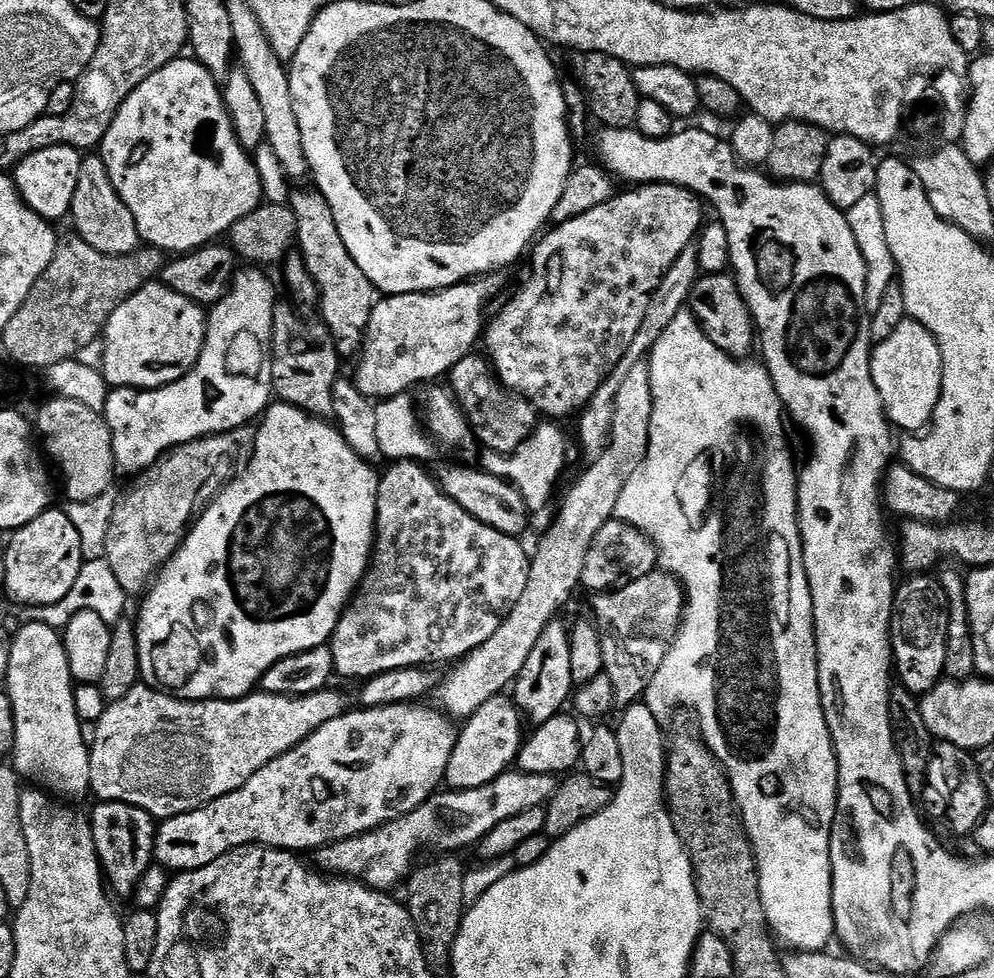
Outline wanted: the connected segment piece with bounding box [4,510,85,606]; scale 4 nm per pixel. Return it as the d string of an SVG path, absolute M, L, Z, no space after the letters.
M49 510L29 523L32 528L44 528L44 524L52 524L52 528L60 528L60 532L64 532L64 548L60 548L60 552L64 552L64 556L60 556L64 564L60 564L60 568L48 568L48 564L36 564L36 540L20 548L20 536L12 532L8 540L8 549L4 552L4 588L8 591L9 598L17 600L15 603L20 606L56 604L70 592L78 579L80 568L85 564L82 541L73 522L70 522L70 518L62 510L56 512Z

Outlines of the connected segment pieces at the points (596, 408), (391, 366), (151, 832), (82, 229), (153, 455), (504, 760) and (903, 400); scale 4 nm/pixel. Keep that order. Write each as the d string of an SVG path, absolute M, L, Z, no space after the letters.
M692 246L682 250L682 254L674 262L674 266L670 266L670 270L666 270L658 290L654 290L654 294L650 298L650 306L646 306L646 318L642 318L642 326L638 326L638 334L634 334L634 342L630 342L624 359L618 362L618 366L608 376L607 380L604 381L604 384L598 386L598 390L590 398L587 406L579 413L580 448L588 455L588 458L600 456L602 450L606 450L608 435L610 434L612 411L614 410L614 398L618 394L618 386L622 386L626 374L632 367L635 364L641 363L651 353L653 346L656 345L658 338L662 334L662 330L666 330L666 326L670 326L670 322L674 320L677 314L685 311L690 290L696 285L700 275L701 270L698 266L696 250Z
M476 278L471 282L456 284L453 288L443 288L440 292L411 292L401 296L385 295L372 305L368 330L364 343L358 353L360 365L356 368L354 387L363 396L373 402L388 400L400 393L412 390L415 384L424 384L427 380L436 382L447 377L448 373L462 358L473 355L472 348L481 339L486 327L484 307L492 300L496 284L492 278Z
M105 800L97 805L90 815L90 823L104 879L113 893L116 891L120 896L131 897L139 880L154 864L157 821L146 810L122 802Z
M98 154L87 155L80 163L69 215L76 230L75 235L98 253L106 256L128 256L141 247L140 235L126 217L124 205L109 180L104 159Z
M256 266L247 270L249 272L237 271L228 291L219 302L211 305L204 325L202 352L188 375L178 382L167 384L165 388L118 388L109 391L102 419L112 439L112 461L120 472L139 474L171 448L191 440L200 440L203 436L251 425L251 420L255 421L269 407L270 380L266 369L270 364L272 318L277 300L272 293L271 282L260 273L263 271Z
M501 694L490 698L490 702L482 702L482 706L478 706L478 710L463 721L461 728L464 729L456 736L456 745L448 759L447 787L459 790L486 786L509 771L517 763L520 746L526 739L523 722L515 699L507 695Z
M905 318L890 338L879 341L875 347L870 352L868 375L887 423L912 432L908 434L923 433L932 422L932 411L940 397L942 360L936 339L918 321Z

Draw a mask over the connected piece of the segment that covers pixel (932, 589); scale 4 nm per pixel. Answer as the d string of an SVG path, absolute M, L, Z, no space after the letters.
M916 574L903 585L897 587L896 595L892 598L892 622L890 625L890 647L892 649L892 662L895 675L900 675L898 684L911 692L917 698L930 691L944 676L946 666L946 622L948 614L944 591L940 589L931 575Z

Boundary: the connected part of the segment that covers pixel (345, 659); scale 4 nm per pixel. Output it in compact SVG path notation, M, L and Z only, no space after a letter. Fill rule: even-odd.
M392 462L388 464L389 468L385 470L384 476L379 477L380 485L376 491L376 534L372 545L372 554L368 561L368 570L360 579L359 585L352 597L348 601L348 606L340 616L340 621L335 630L332 631L330 647L332 649L332 666L337 677L345 676L348 680L363 682L377 676L383 672L392 670L402 670L403 668L419 668L421 666L440 666L447 660L459 662L482 642L486 642L502 626L502 622L507 618L509 610L522 598L522 590L526 590L526 578L528 577L528 565L530 563L529 553L524 553L521 542L515 536L508 536L500 533L498 529L492 529L484 525L477 518L456 504L451 498L444 495L437 485L437 481L419 463L416 462ZM418 474L420 476L420 520L414 518L418 510Z

